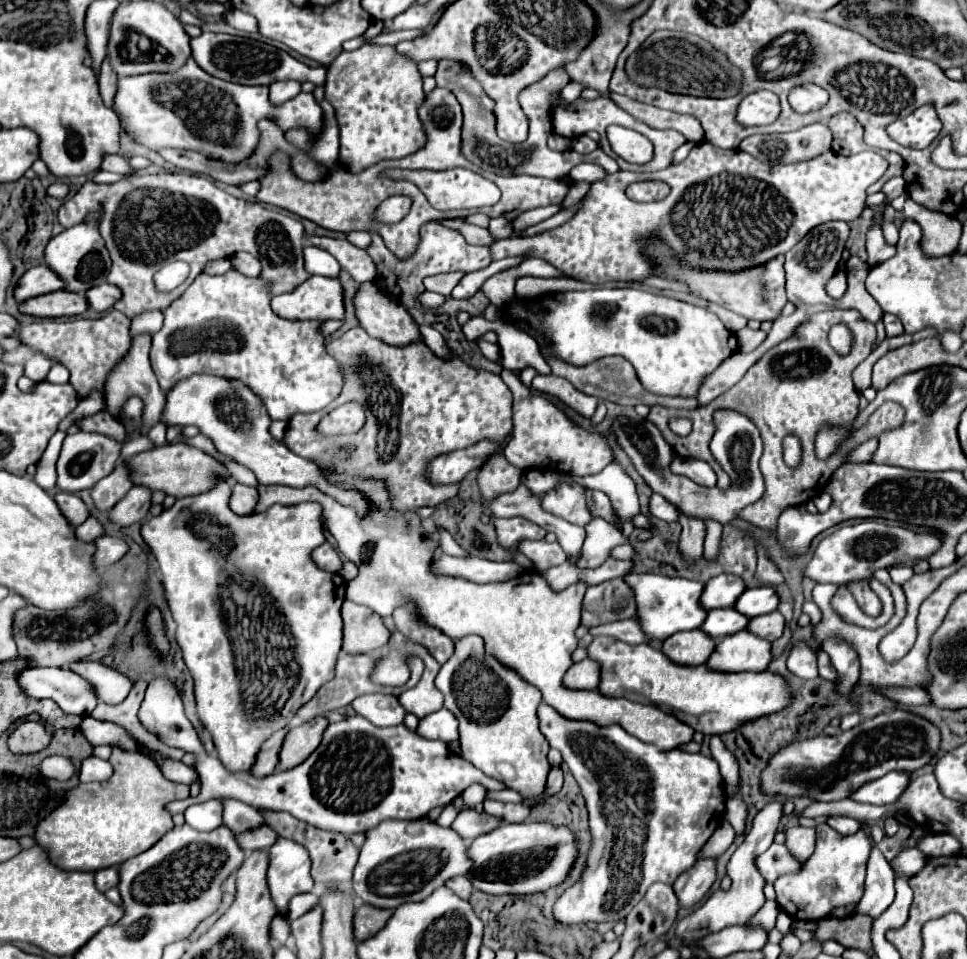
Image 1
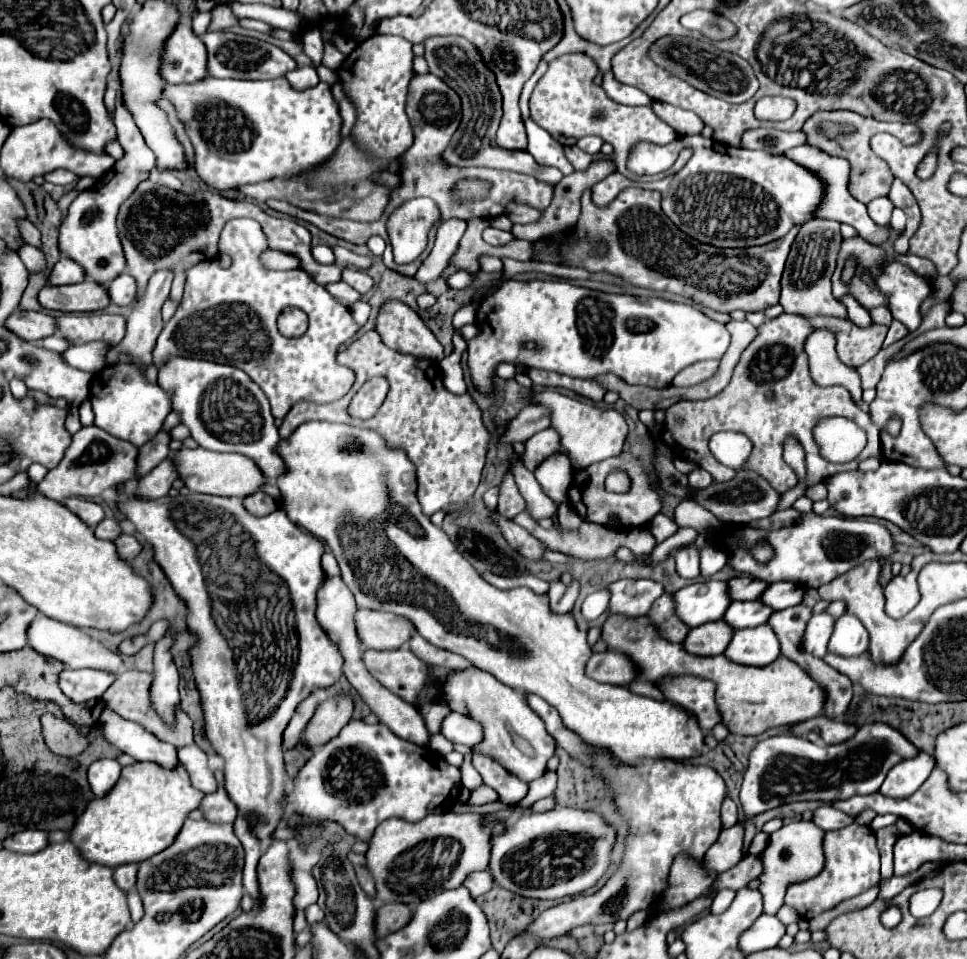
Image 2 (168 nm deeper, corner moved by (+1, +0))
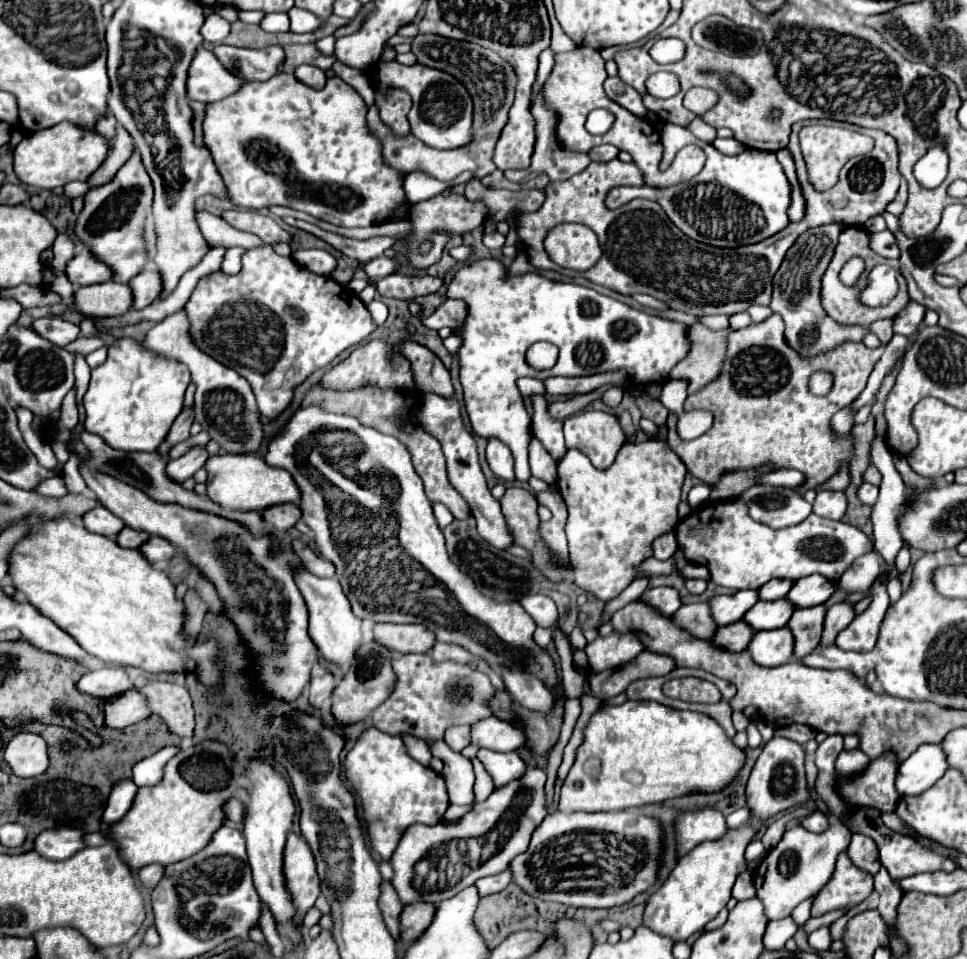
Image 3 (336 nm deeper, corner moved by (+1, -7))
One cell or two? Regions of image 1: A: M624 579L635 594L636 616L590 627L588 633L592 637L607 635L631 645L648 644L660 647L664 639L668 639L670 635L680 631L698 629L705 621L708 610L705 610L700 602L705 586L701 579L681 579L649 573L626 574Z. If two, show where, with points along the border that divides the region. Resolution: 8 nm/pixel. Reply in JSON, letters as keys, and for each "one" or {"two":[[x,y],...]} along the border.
{"A":{"two":[[635,616],[639,620],[641,629],[653,639],[661,642]]}}

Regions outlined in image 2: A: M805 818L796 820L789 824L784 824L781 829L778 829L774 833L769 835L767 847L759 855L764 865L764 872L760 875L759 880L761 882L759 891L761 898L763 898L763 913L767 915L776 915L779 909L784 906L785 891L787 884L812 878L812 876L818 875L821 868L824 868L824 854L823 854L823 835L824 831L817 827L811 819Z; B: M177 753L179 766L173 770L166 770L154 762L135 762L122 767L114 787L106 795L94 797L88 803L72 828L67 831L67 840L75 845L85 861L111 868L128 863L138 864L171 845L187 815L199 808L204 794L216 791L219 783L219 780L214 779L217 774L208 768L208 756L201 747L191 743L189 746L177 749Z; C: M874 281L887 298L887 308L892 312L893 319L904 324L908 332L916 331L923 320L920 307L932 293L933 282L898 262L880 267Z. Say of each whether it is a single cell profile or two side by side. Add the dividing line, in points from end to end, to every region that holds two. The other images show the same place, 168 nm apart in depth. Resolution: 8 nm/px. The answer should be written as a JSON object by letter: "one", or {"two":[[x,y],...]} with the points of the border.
{"A":"one","B":{"two":[[179,764],[183,766],[188,774],[190,782],[205,793]]},"C":"one"}

